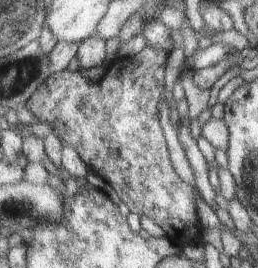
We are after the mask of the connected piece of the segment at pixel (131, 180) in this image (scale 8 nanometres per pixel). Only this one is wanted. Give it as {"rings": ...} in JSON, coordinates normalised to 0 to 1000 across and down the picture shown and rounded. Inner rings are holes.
{"rings":[[[570,164],[539,198],[516,209],[442,213],[426,228],[426,246],[407,261],[399,287],[376,310],[353,310],[333,302],[310,272],[271,269],[244,261],[190,276],[190,287],[143,321],[143,332],[128,340],[128,354],[116,354],[93,377],[101,407],[132,429],[136,448],[167,459],[182,459],[198,470],[198,496],[236,526],[244,541],[267,541],[275,556],[298,567],[298,578],[314,590],[314,601],[333,616],[349,642],[384,653],[399,675],[407,675],[403,705],[438,705],[465,750],[481,757],[508,795],[531,795],[543,806],[570,806],[601,840],[612,840],[632,854],[640,877],[671,914],[705,922],[713,914],[760,910],[775,899],[779,843],[771,836],[764,802],[756,802],[756,731],[771,720],[756,713],[752,690],[725,690],[709,683],[694,657],[671,638],[659,612],[651,563],[643,552],[640,515],[624,470],[616,466],[616,369],[624,369],[624,347],[632,340],[628,276],[624,276],[624,183],[601,183],[585,168]]]}

